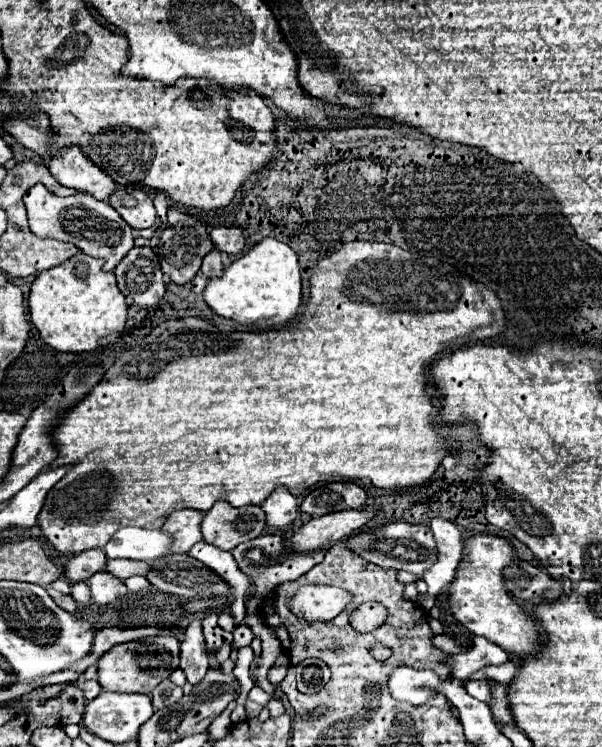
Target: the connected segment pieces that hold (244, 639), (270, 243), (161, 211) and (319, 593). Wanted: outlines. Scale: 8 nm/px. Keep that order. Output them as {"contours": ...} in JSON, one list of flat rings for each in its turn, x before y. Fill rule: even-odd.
{"contours":[[[243,624,243,626,237,626,237,628,233,630,233,636,235,636,235,640,233,640,231,648,235,648,235,650,239,650,239,648,243,648,243,646,249,646,251,640,253,640,253,634,251,634,251,630,249,630,245,624]],[[265,238,239,260,231,262,223,276,211,278,203,290,203,300,217,316,241,324,271,328,291,322,301,306,301,270,297,254,287,244]],[[157,192,153,198,153,204,159,224,167,222,167,196,163,192]],[[301,586,291,596,291,612,305,622,329,622,341,614,351,594,335,586]]]}

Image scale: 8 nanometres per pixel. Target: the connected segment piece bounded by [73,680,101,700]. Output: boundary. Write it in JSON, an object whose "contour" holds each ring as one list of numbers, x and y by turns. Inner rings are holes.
{"contour":[[81,680,81,682,73,682,75,686,79,686,83,692,85,692,85,696,87,696,87,700,93,700,95,696,99,696,99,692,101,692,101,686,95,682,95,680]]}

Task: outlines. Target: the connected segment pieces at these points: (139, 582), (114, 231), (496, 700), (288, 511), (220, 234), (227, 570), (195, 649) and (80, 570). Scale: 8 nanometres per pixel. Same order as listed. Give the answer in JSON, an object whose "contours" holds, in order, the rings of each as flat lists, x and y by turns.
{"contours":[[[131,576,131,578,123,580,123,582,125,582,125,586,131,592,141,592,141,590,149,590,151,588,151,584,147,582,147,578,143,578,143,576]],[[35,184,23,196,29,228,39,238,55,238,75,244,81,252,93,258,103,258,105,268,113,270,121,258,133,248,133,228,107,204,89,194,73,194,59,198,43,184]],[[493,682,493,684,491,684,491,690,493,690,493,702,491,702,489,706,491,706,491,712,493,712,493,718,495,718,497,726,515,724,513,718,511,718,509,704,507,704,507,692,505,692,505,686]],[[283,486,275,488,261,508,267,516,267,526,273,528,283,528,297,518,297,498]],[[217,226,211,232,211,240,213,240,215,248,219,248,221,252,227,252,227,254,239,254,245,246,245,238,243,238,241,228]],[[197,542,189,556,201,560,207,568,211,568,223,582,227,582,237,596,249,596,251,594,251,582,249,578,237,568,231,552,223,552,217,546,209,546,207,542]],[[197,614,185,632,185,640,181,642,179,668,183,670,187,682,199,684,209,670,209,656,205,650,205,638,201,632,201,620,207,614]],[[93,548,87,552,81,552,77,556,73,556,67,564,65,564,65,576,73,582,77,580,87,580,93,574,101,572,105,568,107,556,101,548]]]}

